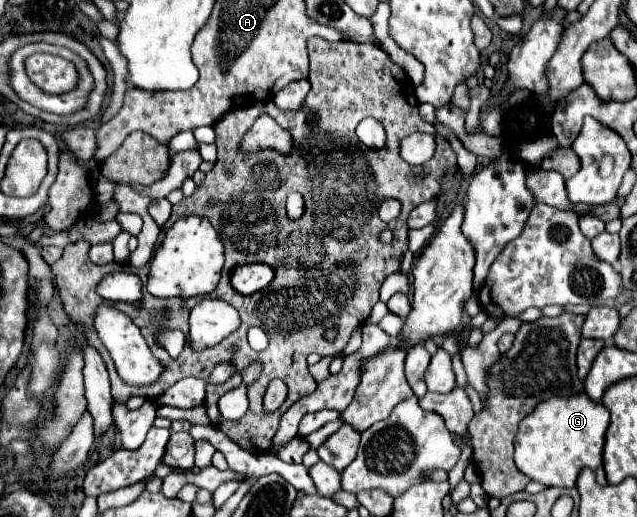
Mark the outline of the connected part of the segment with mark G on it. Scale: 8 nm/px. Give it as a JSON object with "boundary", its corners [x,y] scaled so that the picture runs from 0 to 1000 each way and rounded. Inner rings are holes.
{"boundary":[[[920,762],[895,770],[863,770],[841,785],[841,793],[816,816],[810,839],[807,894],[819,917],[854,940],[901,944],[904,925],[917,905],[936,913],[939,932],[948,940],[951,921],[945,905],[948,839],[958,820],[958,797],[948,781],[926,774]]]}

